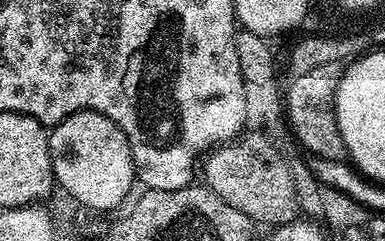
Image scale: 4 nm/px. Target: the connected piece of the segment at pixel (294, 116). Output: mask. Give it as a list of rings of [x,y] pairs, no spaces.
[[[332,61],[332,65],[324,65],[324,69],[312,69],[312,73],[286,89],[286,125],[290,133],[292,129],[297,143],[305,149],[305,154],[331,161],[349,160],[348,148],[336,118],[336,92],[347,69],[345,65],[340,65],[340,61]]]

